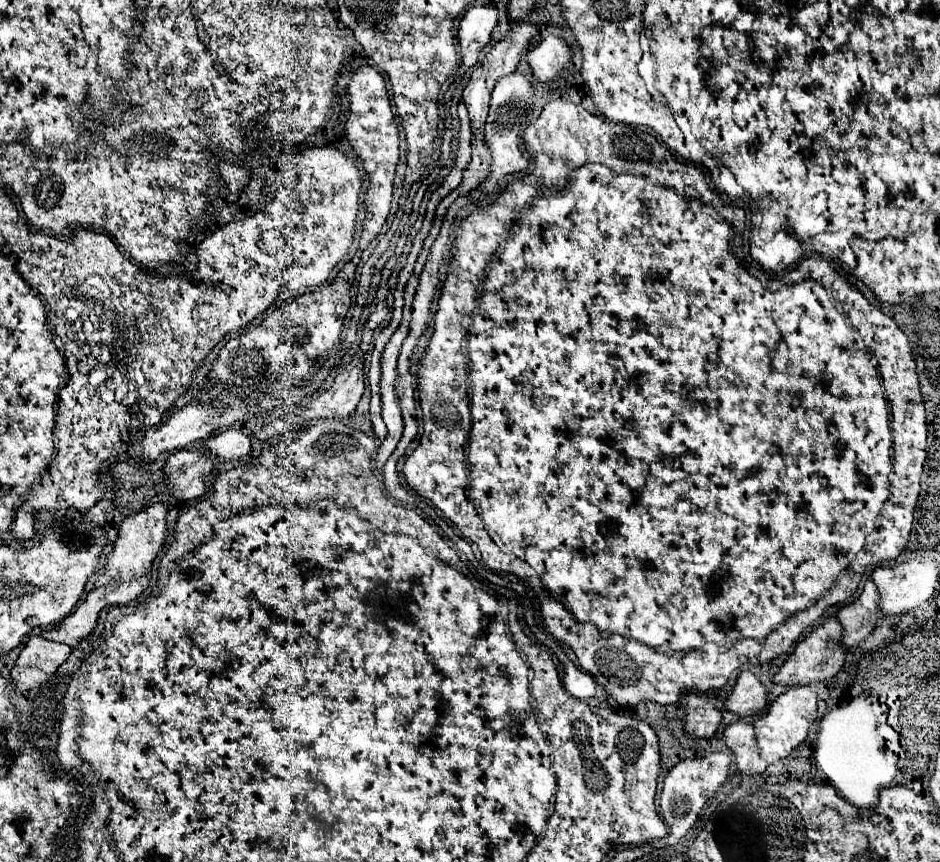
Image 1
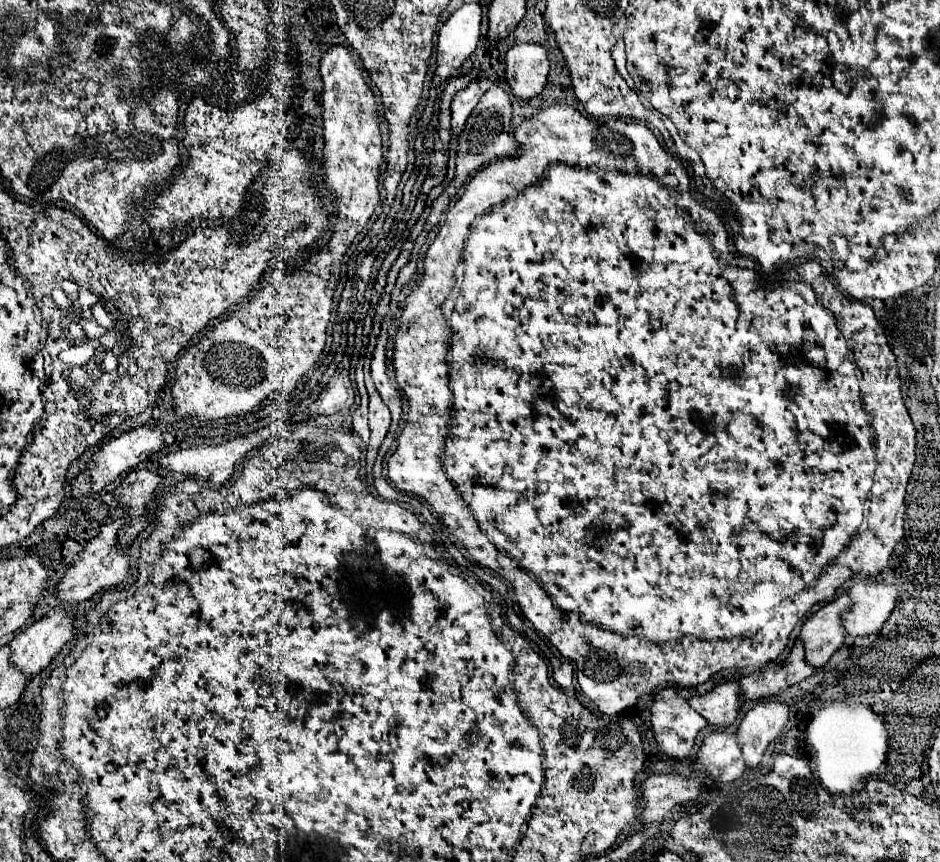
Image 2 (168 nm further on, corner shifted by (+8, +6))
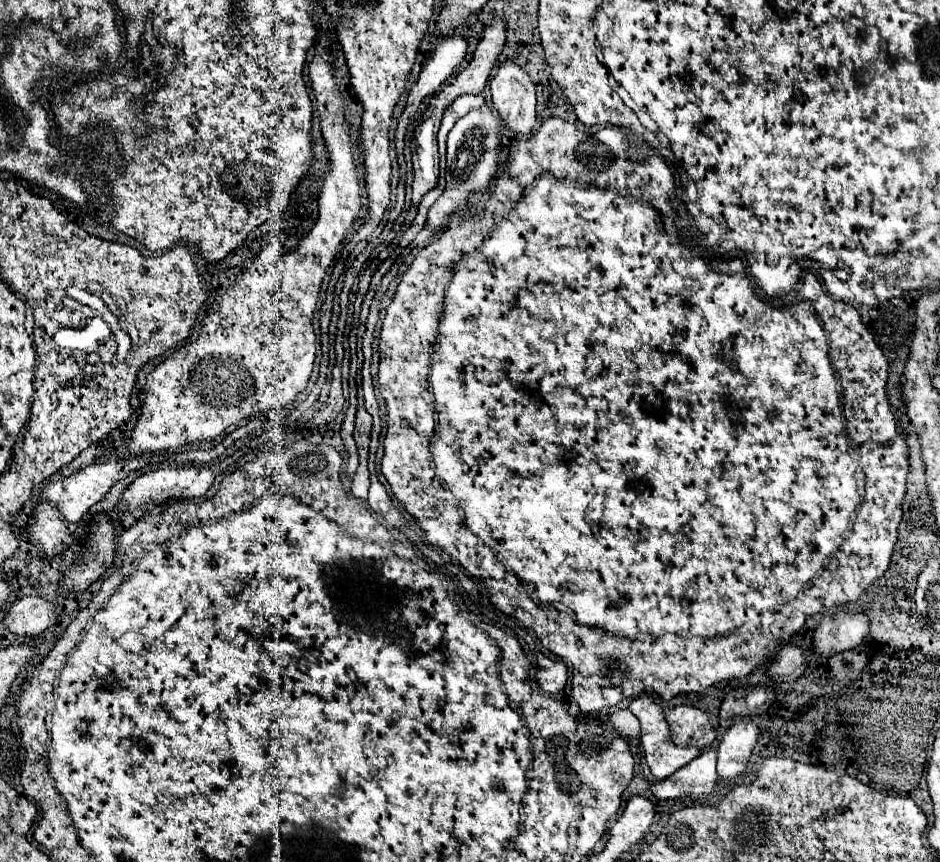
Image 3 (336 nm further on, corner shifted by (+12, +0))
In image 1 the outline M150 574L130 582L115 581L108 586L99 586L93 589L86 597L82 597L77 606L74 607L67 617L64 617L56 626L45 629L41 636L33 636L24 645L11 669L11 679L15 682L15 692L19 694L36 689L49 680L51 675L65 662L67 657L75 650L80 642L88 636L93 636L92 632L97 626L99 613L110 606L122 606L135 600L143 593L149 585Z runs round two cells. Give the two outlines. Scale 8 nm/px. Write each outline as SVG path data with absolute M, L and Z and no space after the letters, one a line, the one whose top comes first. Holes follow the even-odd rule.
M150 574L130 582L115 581L114 584L99 586L99 588L93 589L86 597L82 597L77 606L74 607L74 610L72 610L67 617L64 617L60 623L45 629L45 631L41 633L41 638L54 641L54 643L64 644L64 646L75 650L80 642L84 641L88 636L93 636L93 629L97 626L99 613L101 613L103 609L108 609L110 606L122 606L135 600L137 596L146 590L149 585L149 579Z
M33 636L24 645L11 669L15 692L19 694L36 689L49 680L65 662L72 649L64 644Z

